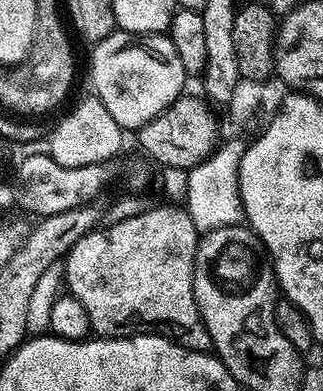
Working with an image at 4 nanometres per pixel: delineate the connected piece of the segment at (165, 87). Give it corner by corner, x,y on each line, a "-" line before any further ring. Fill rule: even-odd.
116,29
112,35
94,44
90,51
94,98
103,102
113,121
124,129
138,129
153,121
153,117
184,94
183,86
189,82
181,57
177,57
177,49
173,49
173,41
163,33
132,35
129,31

